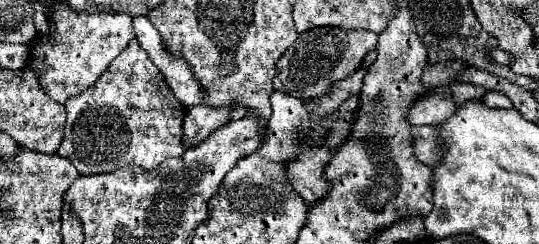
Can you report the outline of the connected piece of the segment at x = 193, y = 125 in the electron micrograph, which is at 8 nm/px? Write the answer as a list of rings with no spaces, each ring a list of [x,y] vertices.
[[[189,107],[183,123],[183,143],[187,147],[197,147],[203,139],[207,139],[215,129],[227,123],[227,117],[233,107]]]

